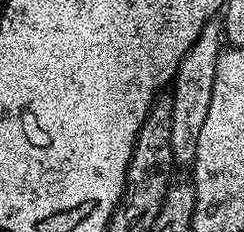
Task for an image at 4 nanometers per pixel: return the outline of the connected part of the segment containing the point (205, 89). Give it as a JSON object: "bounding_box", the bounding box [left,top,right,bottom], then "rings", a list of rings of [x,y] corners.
{"bounding_box":[170,20,224,167],"rings":[[[219,20],[208,21],[199,33],[198,39],[190,51],[180,60],[178,71],[172,80],[170,147],[173,164],[180,167],[191,166],[197,155],[199,132],[206,123],[206,114],[210,109],[210,98],[213,95],[214,78],[218,59],[224,47],[223,26]]]}

